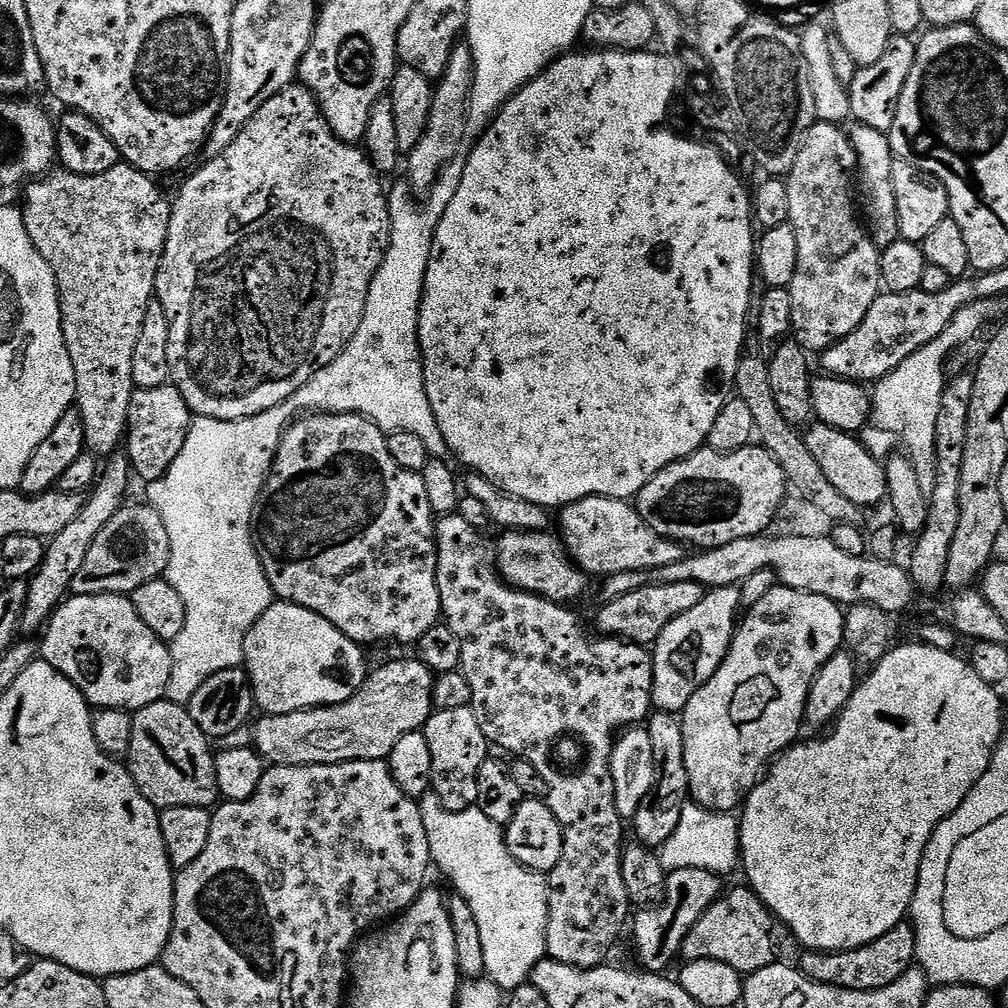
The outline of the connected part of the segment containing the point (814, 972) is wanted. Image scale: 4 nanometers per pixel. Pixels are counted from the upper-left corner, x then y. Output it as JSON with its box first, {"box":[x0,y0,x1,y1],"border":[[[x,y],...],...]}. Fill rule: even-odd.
{"box":[798,922,916,990],"border":[[[901,922],[897,928],[890,929],[872,944],[863,944],[860,948],[851,948],[845,952],[803,953],[798,967],[815,984],[832,984],[835,988],[846,990],[874,990],[888,986],[911,967],[916,959],[916,929],[911,923]]]}

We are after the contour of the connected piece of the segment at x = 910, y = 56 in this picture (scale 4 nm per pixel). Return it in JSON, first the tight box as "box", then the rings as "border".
{"box":[846,34,917,133],"border":[[[893,34],[888,39],[886,50],[882,50],[878,62],[857,67],[853,80],[846,85],[852,111],[851,119],[856,124],[865,124],[874,130],[887,133],[892,124],[892,112],[902,94],[902,86],[914,66],[916,46],[917,41],[911,35]]]}

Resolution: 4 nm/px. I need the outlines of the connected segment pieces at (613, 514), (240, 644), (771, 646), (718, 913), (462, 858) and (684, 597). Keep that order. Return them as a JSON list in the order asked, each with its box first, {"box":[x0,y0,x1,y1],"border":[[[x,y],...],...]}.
[{"box":[559,496,653,578],"border":[[[587,496],[573,504],[565,504],[559,516],[564,527],[564,550],[569,560],[589,577],[607,578],[622,572],[647,571],[653,567],[652,548],[648,545],[653,533],[628,500],[616,500],[613,496]]]},{"box":[147,171,457,705],"border":[[[441,171],[427,193],[429,196],[424,208],[419,208],[414,201],[407,200],[404,196],[391,197],[388,200],[389,229],[384,257],[370,282],[364,313],[348,345],[329,364],[317,367],[311,378],[286,402],[257,416],[248,416],[245,420],[195,417],[188,426],[178,458],[174,458],[162,478],[147,485],[147,503],[151,504],[162,518],[162,526],[168,539],[166,579],[170,586],[174,586],[174,590],[178,590],[186,610],[186,618],[178,638],[170,641],[172,665],[166,696],[173,704],[187,705],[194,690],[206,678],[227,668],[241,667],[246,634],[274,602],[272,587],[260,565],[260,555],[252,544],[249,520],[252,507],[256,505],[264,479],[276,457],[280,437],[297,413],[354,412],[357,416],[365,416],[385,433],[405,432],[416,435],[422,441],[422,446],[426,446],[429,457],[444,458],[449,455],[446,438],[442,438],[442,430],[438,430],[434,412],[430,410],[430,402],[426,398],[424,365],[416,335],[432,236],[436,233],[436,223],[440,221],[450,198],[456,193],[457,183],[457,173]]]},{"box":[680,586,845,812],"border":[[[772,586],[751,607],[733,632],[732,644],[718,670],[693,694],[680,720],[689,797],[700,807],[718,812],[739,809],[772,760],[797,741],[800,724],[805,723],[804,707],[812,679],[844,643],[845,609],[830,598]]]},{"box":[682,886,782,974],"border":[[[741,886],[723,893],[713,902],[684,938],[682,956],[689,960],[713,960],[734,966],[741,974],[751,974],[766,964],[773,963],[776,947],[780,944],[782,925],[774,913],[756,897],[751,888]]]},{"box":[419,794,548,990],"border":[[[428,794],[419,801],[420,813],[424,819],[424,826],[426,828],[426,838],[430,844],[430,854],[432,855],[432,864],[435,867],[440,867],[440,872],[453,884],[455,895],[460,896],[465,902],[466,906],[470,906],[470,911],[474,913],[474,922],[478,922],[478,938],[482,938],[482,962],[484,963],[484,970],[487,979],[494,981],[502,990],[511,990],[518,987],[518,985],[525,983],[529,979],[533,966],[539,960],[545,959],[548,943],[546,942],[546,926],[548,925],[548,877],[545,873],[535,872],[532,868],[527,868],[518,863],[512,857],[510,850],[504,841],[504,834],[501,825],[491,821],[490,818],[482,812],[479,806],[469,806],[466,810],[461,812],[451,812],[440,805],[439,800],[435,796]]]},{"box":[595,582,705,645],"border":[[[649,582],[643,588],[628,594],[605,599],[603,601],[605,604],[596,612],[595,631],[634,644],[651,645],[667,624],[696,606],[704,594],[705,589],[694,582],[670,582],[669,584]]]}]

